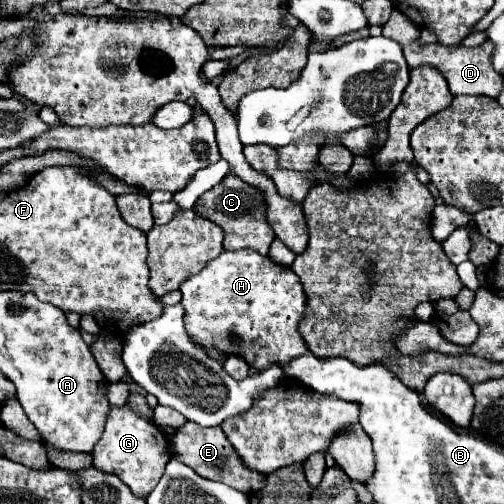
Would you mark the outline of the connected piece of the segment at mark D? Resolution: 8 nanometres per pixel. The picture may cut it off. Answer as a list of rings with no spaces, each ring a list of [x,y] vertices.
[[[397,10],[391,12],[391,18],[387,20],[387,24],[383,26],[383,36],[395,40],[401,44],[403,54],[407,64],[411,64],[411,68],[421,66],[421,64],[431,64],[435,66],[445,80],[449,82],[449,90],[453,96],[457,94],[481,94],[481,96],[491,96],[497,98],[501,92],[501,84],[503,84],[503,76],[497,74],[491,66],[491,52],[493,52],[493,44],[487,40],[485,44],[477,46],[477,48],[467,48],[467,46],[441,46],[441,44],[429,44],[429,46],[421,46],[417,36],[419,36],[419,28],[409,22],[409,18]]]

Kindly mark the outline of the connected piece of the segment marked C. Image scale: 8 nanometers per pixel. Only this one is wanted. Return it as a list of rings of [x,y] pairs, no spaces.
[[[227,174],[217,186],[213,186],[211,190],[207,190],[205,194],[201,194],[201,198],[195,202],[193,206],[201,216],[213,220],[215,224],[219,224],[225,230],[225,250],[245,250],[251,248],[259,254],[267,254],[271,242],[275,240],[273,228],[267,222],[267,202],[265,196],[259,188],[239,180],[239,176],[235,174]]]

